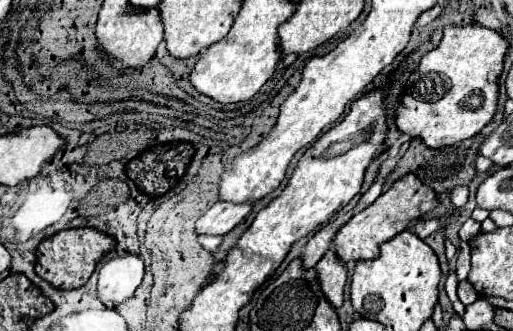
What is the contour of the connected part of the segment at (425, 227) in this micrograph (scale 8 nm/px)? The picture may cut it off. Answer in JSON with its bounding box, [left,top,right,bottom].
[411,220,439,238]

